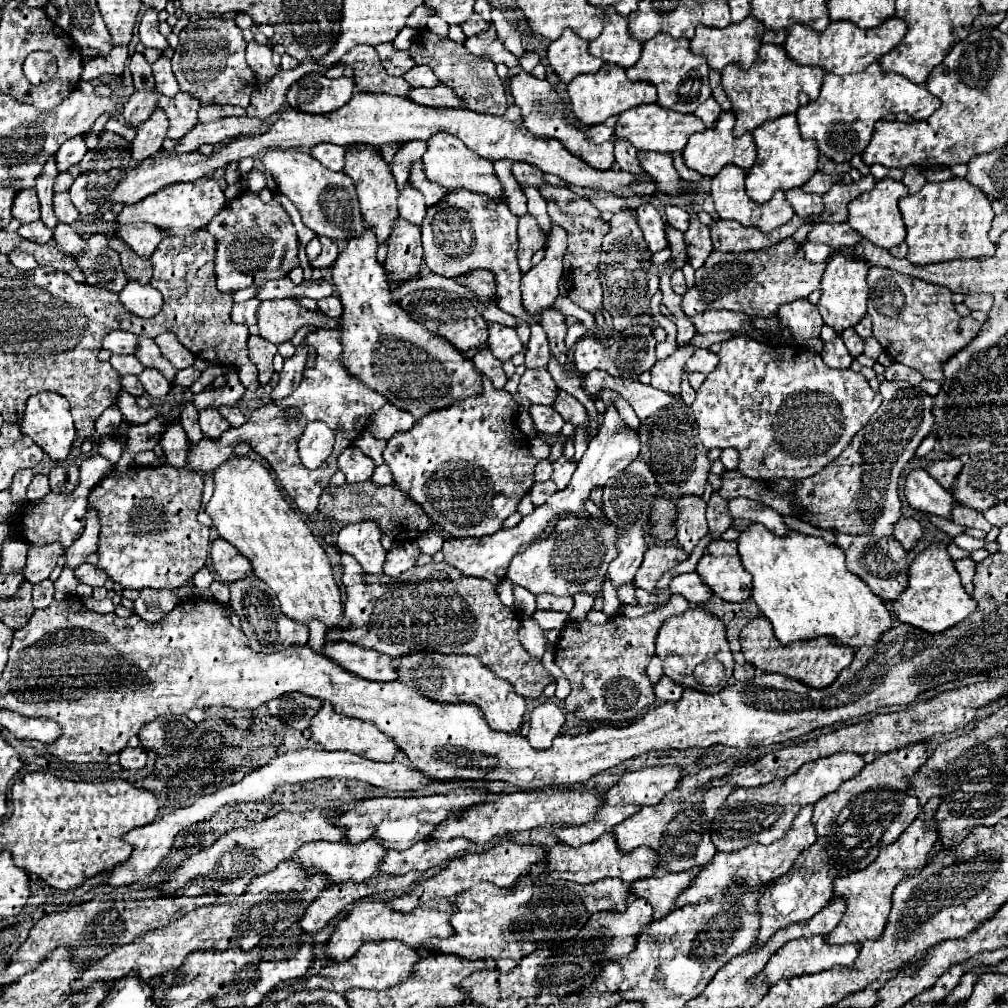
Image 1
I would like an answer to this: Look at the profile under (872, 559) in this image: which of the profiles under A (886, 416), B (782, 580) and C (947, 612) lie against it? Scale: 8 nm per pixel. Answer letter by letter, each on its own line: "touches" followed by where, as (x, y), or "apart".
A: touches (864, 534)
B: touches (858, 575)
C: touches (907, 586)

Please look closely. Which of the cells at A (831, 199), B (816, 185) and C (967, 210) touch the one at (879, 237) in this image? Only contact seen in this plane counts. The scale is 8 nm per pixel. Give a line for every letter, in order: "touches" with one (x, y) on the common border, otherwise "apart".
A: touches (857, 197)
B: apart
C: touches (902, 217)

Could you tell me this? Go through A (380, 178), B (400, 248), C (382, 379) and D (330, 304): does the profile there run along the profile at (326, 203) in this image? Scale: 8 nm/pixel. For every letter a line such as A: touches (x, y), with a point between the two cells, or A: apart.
A: touches (357, 197)
B: apart
C: touches (359, 236)
D: apart

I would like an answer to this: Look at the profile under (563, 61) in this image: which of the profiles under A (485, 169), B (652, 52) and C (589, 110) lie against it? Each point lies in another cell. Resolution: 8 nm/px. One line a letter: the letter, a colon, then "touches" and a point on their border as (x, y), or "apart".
A: apart
B: apart
C: touches (586, 73)

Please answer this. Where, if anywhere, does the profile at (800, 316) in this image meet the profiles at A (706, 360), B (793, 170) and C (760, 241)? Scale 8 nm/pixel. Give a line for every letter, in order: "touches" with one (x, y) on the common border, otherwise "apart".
A: apart
B: apart
C: apart

